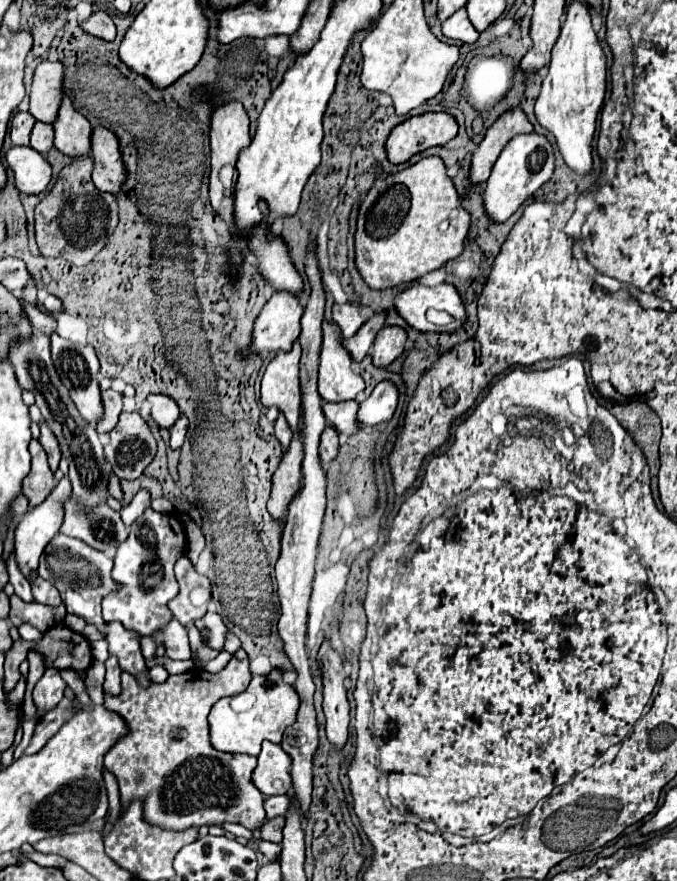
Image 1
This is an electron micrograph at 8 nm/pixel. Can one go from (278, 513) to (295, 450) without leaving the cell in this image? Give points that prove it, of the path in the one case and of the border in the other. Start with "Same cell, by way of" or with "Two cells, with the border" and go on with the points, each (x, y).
Same cell, by way of (284, 482)

